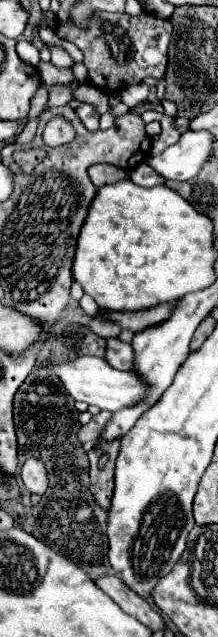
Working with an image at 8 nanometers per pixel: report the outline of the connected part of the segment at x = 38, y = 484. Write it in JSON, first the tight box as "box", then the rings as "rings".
{"box":[20,458,48,494],"rings":[[[28,458],[20,470],[20,476],[30,494],[44,494],[48,490],[48,476],[40,460]]]}

